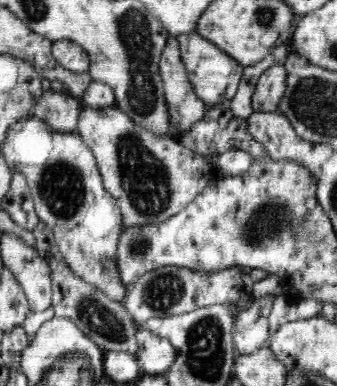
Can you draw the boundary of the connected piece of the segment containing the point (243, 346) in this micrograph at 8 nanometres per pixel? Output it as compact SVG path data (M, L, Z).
M273 294L267 298L253 297L252 305L246 310L236 307L236 318L233 343L236 355L251 355L266 347L271 336L270 326L267 326L267 318L270 315Z

